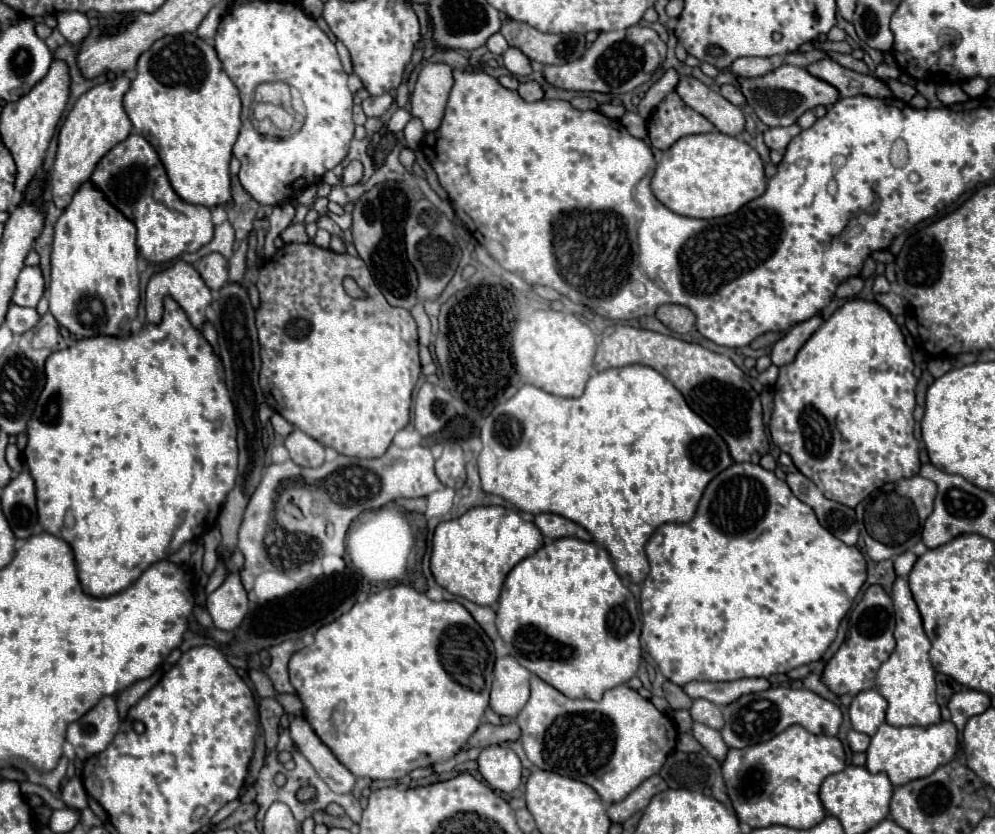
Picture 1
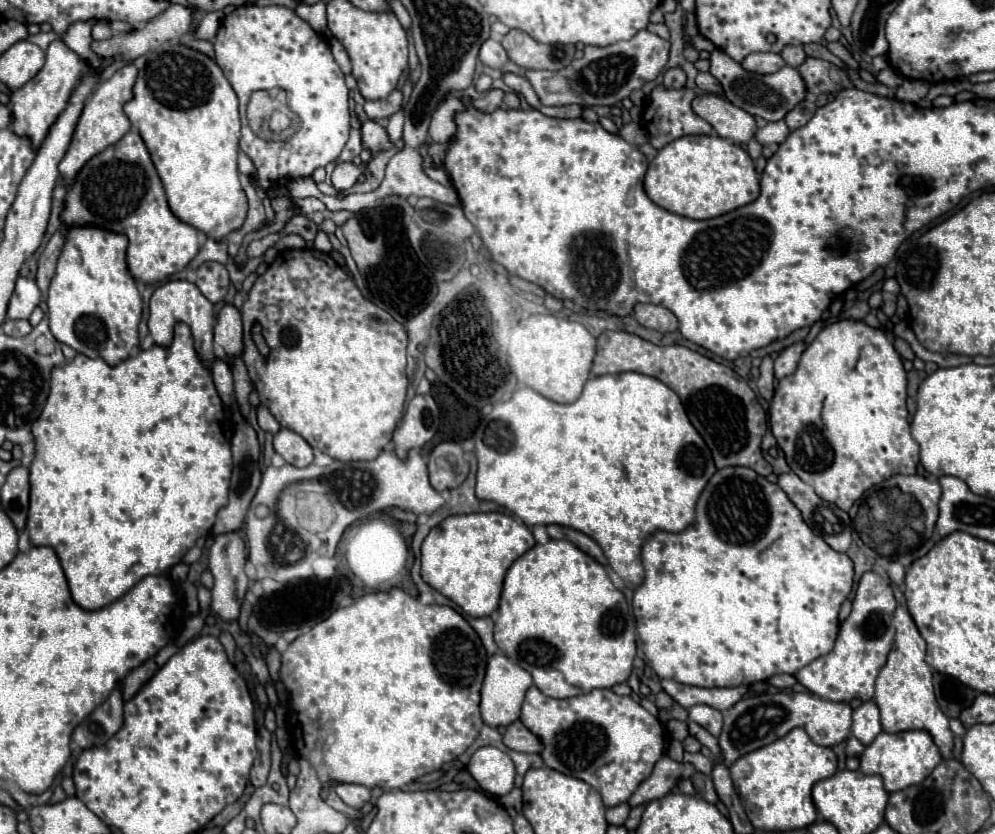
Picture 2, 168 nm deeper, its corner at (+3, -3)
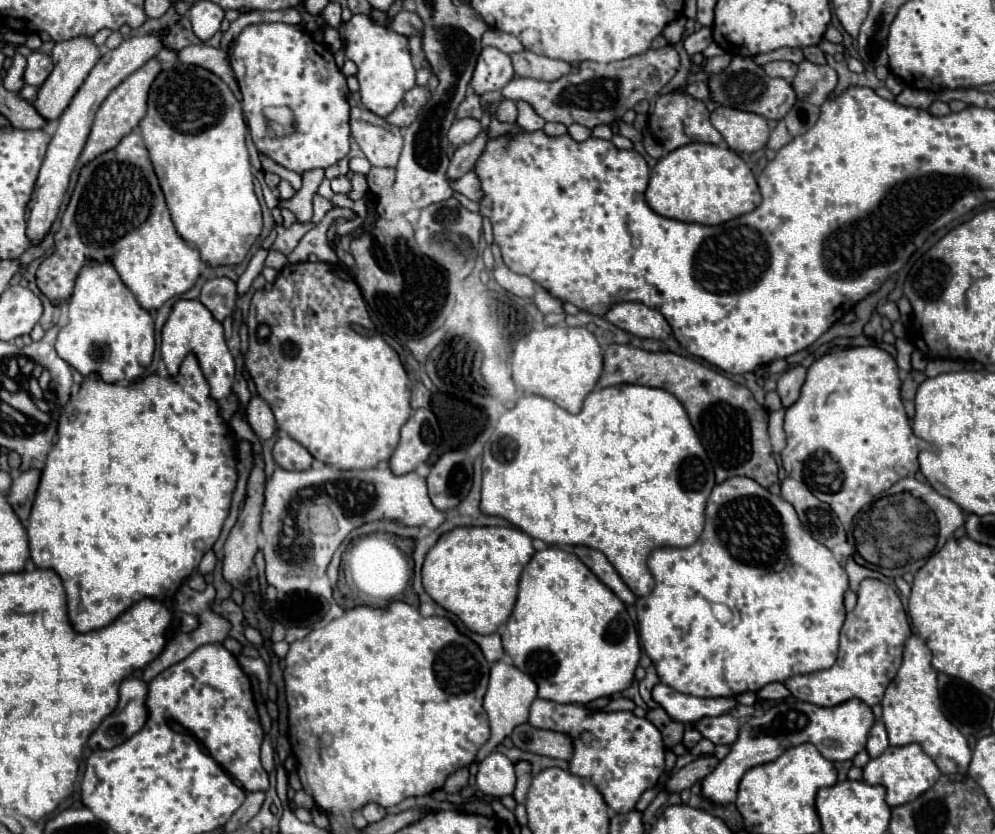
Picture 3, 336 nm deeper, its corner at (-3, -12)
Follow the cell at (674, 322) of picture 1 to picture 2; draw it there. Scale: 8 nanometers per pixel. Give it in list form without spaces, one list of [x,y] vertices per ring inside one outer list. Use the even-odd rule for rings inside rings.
[[[635,304],[633,316],[641,326],[657,332],[675,332],[679,326],[675,314],[657,304]]]

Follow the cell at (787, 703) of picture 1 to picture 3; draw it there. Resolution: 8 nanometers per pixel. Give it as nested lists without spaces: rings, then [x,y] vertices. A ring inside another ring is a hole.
[[[783,701],[771,707],[761,717],[751,717],[741,723],[739,737],[731,745],[729,755],[703,779],[703,795],[713,803],[733,803],[737,797],[737,787],[743,773],[755,765],[769,763],[777,759],[789,747],[801,743],[813,743],[823,757],[829,761],[853,759],[861,749],[865,749],[867,733],[875,717],[863,701],[845,701],[835,707],[819,707],[805,701]]]

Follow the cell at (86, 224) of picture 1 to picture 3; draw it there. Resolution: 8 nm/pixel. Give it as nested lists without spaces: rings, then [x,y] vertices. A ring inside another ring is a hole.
[[[91,261],[77,273],[73,293],[67,301],[69,323],[57,335],[57,353],[81,375],[97,371],[103,381],[119,383],[137,379],[153,359],[153,319],[121,281],[111,261]]]

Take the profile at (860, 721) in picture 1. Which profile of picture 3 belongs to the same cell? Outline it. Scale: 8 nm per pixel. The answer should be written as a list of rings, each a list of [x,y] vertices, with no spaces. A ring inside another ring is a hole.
[[[873,723],[871,731],[869,731],[869,739],[867,739],[867,753],[869,757],[879,757],[879,753],[883,753],[883,749],[889,747],[889,739],[887,739],[887,731],[883,723]]]

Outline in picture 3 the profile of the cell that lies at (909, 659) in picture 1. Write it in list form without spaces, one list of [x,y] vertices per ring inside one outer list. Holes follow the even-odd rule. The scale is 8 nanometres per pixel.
[[[911,635],[905,641],[903,663],[895,679],[889,683],[881,707],[883,707],[881,721],[887,729],[891,745],[919,743],[923,745],[923,751],[939,765],[941,773],[967,771],[971,761],[971,749],[967,745],[967,739],[959,733],[957,727],[953,727],[945,719],[941,711],[941,699],[937,691],[937,671],[931,667],[931,651],[921,637]]]

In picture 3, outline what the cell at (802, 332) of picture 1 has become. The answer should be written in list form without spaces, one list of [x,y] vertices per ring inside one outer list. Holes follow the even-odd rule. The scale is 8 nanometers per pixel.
[[[795,365],[793,369],[785,371],[779,377],[777,393],[779,393],[781,401],[783,401],[783,407],[789,407],[789,405],[793,405],[797,401],[803,381],[805,381],[805,367],[801,367],[801,365]]]

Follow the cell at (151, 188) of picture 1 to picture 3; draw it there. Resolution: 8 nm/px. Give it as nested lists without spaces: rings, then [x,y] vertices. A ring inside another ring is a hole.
[[[139,131],[125,135],[115,149],[81,169],[61,229],[55,233],[55,253],[37,271],[37,287],[53,303],[61,303],[71,295],[79,269],[91,259],[109,259],[147,311],[189,291],[201,273],[199,249],[177,233]]]

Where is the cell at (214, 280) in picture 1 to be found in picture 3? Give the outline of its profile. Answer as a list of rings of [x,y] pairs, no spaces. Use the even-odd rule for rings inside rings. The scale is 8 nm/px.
[[[213,277],[207,279],[199,301],[213,313],[217,321],[223,321],[227,315],[231,315],[237,299],[237,287],[229,277]]]

